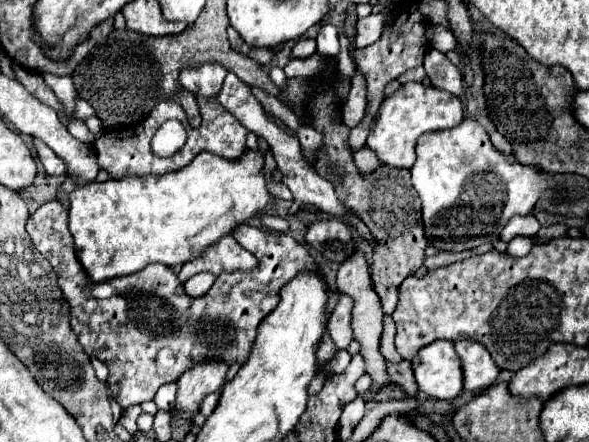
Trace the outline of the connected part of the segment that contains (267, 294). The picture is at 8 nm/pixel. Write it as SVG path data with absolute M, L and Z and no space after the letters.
M55 198L29 216L27 234L59 276L63 296L71 306L71 328L79 344L89 356L99 358L109 368L107 384L121 408L153 400L159 386L175 382L195 362L221 358L229 364L245 364L257 326L277 306L279 290L297 272L317 266L295 238L243 224L239 228L239 244L253 248L253 256L259 260L257 270L217 276L211 290L195 300L187 296L169 266L151 264L137 274L115 280L113 296L101 300L91 294L93 280L75 256L73 236L67 224L69 212L63 202Z

